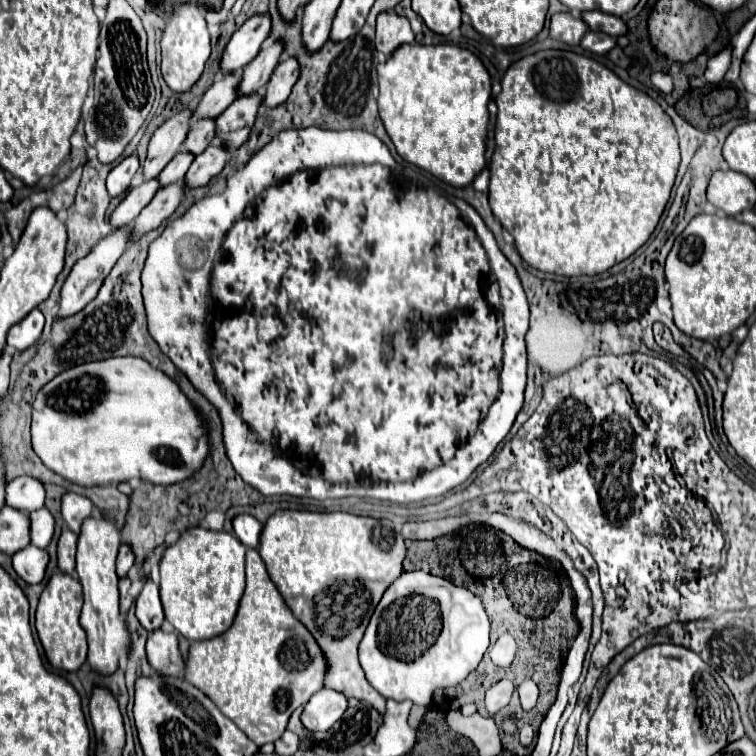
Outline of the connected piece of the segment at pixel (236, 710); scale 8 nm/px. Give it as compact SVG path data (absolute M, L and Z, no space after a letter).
M247 550L247 588L239 602L239 610L231 628L217 638L199 640L189 644L189 656L185 660L185 680L197 686L205 696L209 696L215 706L231 718L257 746L267 742L275 742L287 728L287 720L291 712L305 704L317 690L323 688L323 670L325 670L323 654L319 654L319 646L315 646L315 638L307 632L307 628L291 614L287 604L283 602L279 590L269 580L265 564L257 550Z

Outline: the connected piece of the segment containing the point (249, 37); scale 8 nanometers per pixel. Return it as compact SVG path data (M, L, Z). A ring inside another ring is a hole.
M257 14L249 18L227 42L219 62L221 74L241 72L251 62L251 58L259 54L259 48L263 40L269 36L269 30L271 30L269 14L261 14L261 16Z

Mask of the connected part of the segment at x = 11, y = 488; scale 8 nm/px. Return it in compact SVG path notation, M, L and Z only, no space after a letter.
M19 476L5 486L5 504L19 510L31 512L45 506L43 484L31 476Z

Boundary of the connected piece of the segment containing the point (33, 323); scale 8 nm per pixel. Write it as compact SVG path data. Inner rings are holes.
M35 308L31 310L21 322L17 322L9 334L7 334L7 346L13 346L17 350L25 350L29 346L33 346L41 332L43 332L43 324L45 324L45 318L43 314Z

